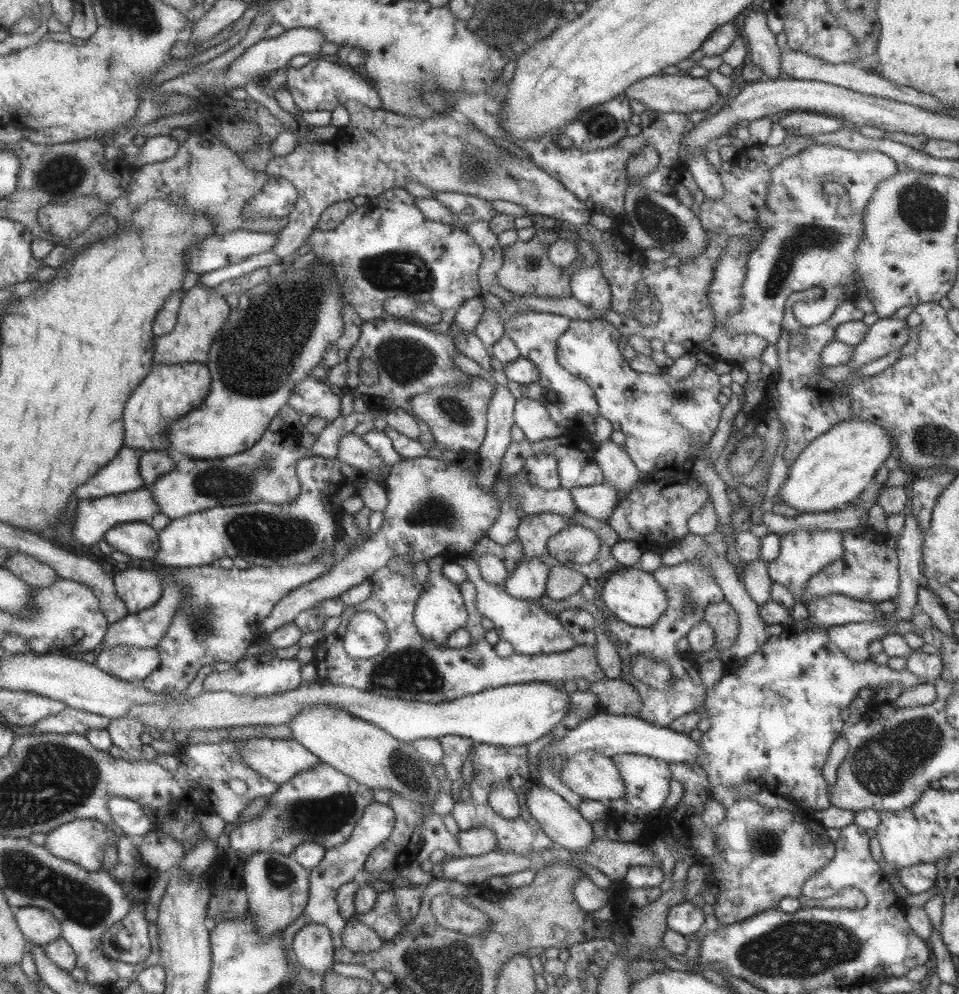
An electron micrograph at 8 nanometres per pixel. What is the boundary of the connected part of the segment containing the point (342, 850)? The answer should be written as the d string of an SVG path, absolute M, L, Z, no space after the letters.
M370 803L347 842L328 849L321 864L310 870L310 876L308 876L310 879L309 898L303 912L306 923L326 926L331 935L339 942L347 921L340 915L336 900L338 889L343 884L354 880L354 876L364 870L366 860L368 860L372 850L378 849L378 846L381 846L386 839L391 838L394 828L394 810L382 803Z

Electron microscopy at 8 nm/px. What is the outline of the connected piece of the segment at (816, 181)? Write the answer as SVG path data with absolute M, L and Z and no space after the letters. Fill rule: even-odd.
M814 142L808 148L800 150L796 156L780 160L780 164L772 169L772 184L768 186L766 204L756 216L762 240L748 259L746 280L742 285L741 308L728 318L725 330L730 335L756 334L770 345L776 345L782 333L785 304L793 292L814 286L828 291L840 286L844 287L844 294L849 294L850 298L858 296L861 283L855 252L864 238L864 211L876 185L896 174L898 163L880 151L853 151L830 143ZM824 181L841 184L846 189L845 198L827 195L822 188Z

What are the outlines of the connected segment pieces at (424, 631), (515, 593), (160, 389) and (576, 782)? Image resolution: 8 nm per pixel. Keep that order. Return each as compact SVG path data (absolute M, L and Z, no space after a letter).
M442 555L438 558L432 558L429 562L429 575L426 582L423 584L424 591L420 594L416 602L415 608L415 625L417 626L420 634L430 640L436 642L438 645L443 645L444 640L448 640L448 636L456 629L466 626L468 620L468 611L466 610L462 592L458 585L451 582L446 578L442 572L442 565L446 562Z
M536 557L522 560L505 580L506 593L517 599L540 599L545 594L550 569Z
M155 364L142 383L132 391L123 410L125 447L146 452L169 451L166 429L172 421L198 408L208 396L212 385L207 364Z
M595 750L568 757L560 774L560 781L583 799L608 802L622 799L626 793L614 761Z

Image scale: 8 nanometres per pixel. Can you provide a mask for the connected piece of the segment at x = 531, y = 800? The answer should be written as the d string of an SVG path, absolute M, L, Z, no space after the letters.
M540 783L529 789L527 809L555 845L562 846L572 852L581 852L588 849L595 842L592 824L581 816L579 810L573 808L560 794L549 790Z

